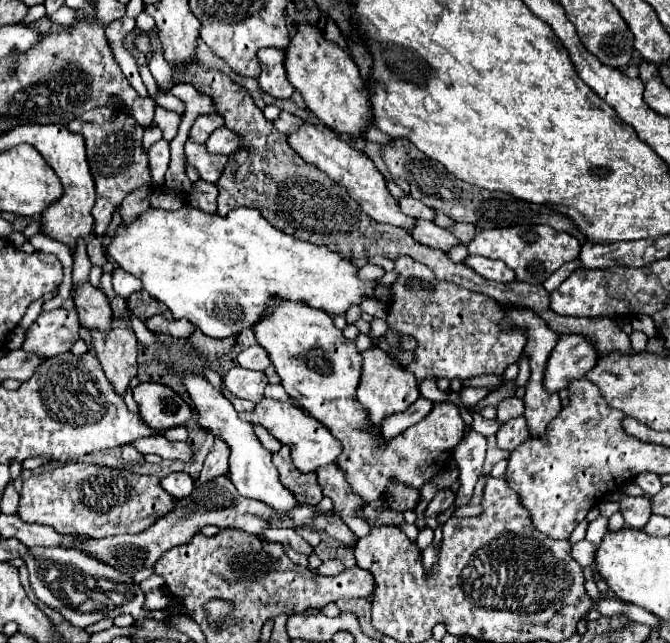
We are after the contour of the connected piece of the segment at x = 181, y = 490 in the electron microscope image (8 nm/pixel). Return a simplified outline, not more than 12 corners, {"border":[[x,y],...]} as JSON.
{"border":[[184,471],[162,477],[162,489],[176,499],[190,495],[194,481]]}

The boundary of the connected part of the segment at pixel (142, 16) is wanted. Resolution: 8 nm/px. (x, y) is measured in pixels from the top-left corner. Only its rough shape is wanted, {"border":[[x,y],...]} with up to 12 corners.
{"border":[[145,11],[135,19],[136,28],[148,33],[155,27],[154,19]]}

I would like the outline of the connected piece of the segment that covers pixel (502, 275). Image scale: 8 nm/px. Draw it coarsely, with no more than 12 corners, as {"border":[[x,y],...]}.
{"border":[[468,255],[464,263],[478,275],[508,283],[514,271],[498,259]]}

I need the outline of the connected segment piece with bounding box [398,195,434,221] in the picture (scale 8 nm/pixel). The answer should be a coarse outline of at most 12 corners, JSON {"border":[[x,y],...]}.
{"border":[[410,197],[398,201],[400,209],[414,219],[434,219],[434,211]]}

